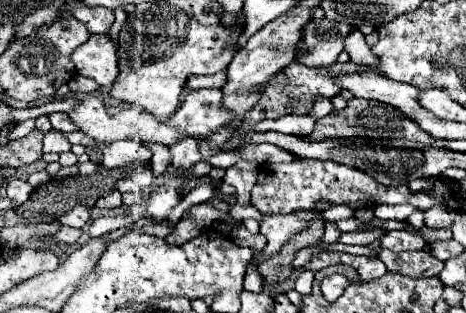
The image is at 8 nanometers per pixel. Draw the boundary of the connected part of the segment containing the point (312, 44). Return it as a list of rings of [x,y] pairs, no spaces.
[[[327,18],[311,20],[305,30],[307,54],[299,56],[305,66],[331,66],[343,52],[343,42],[351,34],[353,26],[335,24]]]

